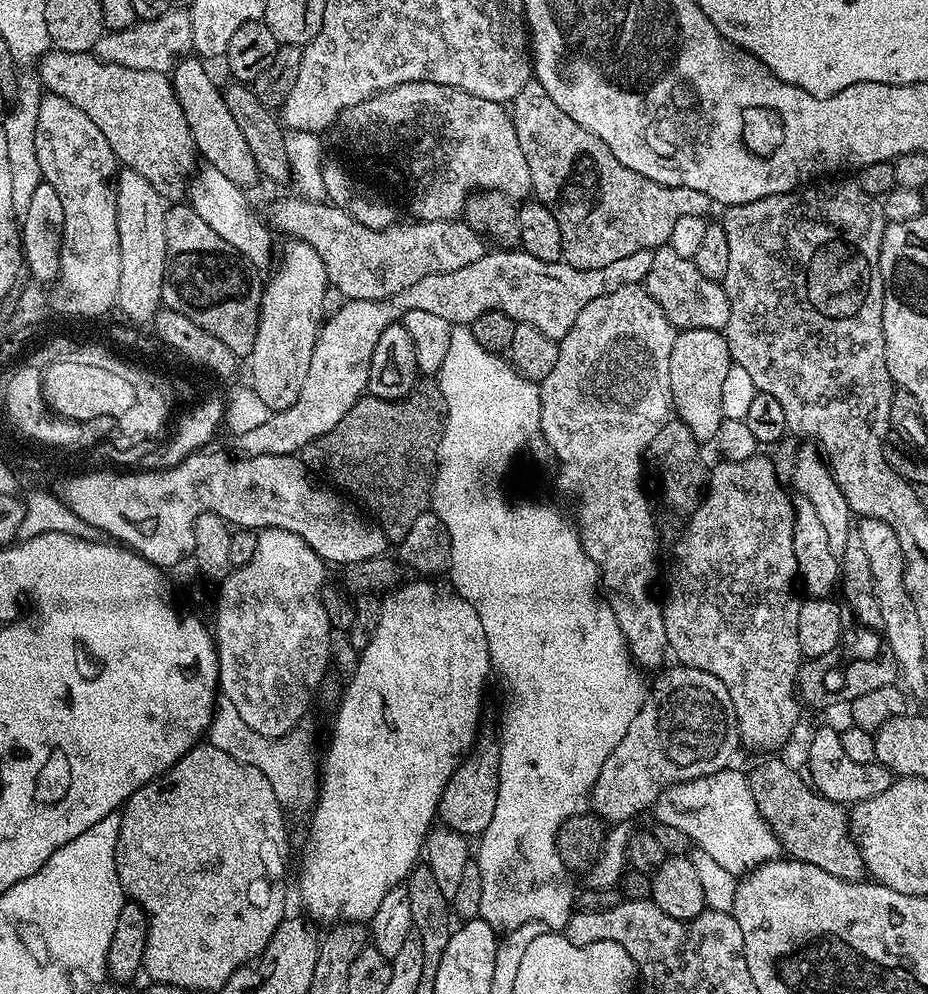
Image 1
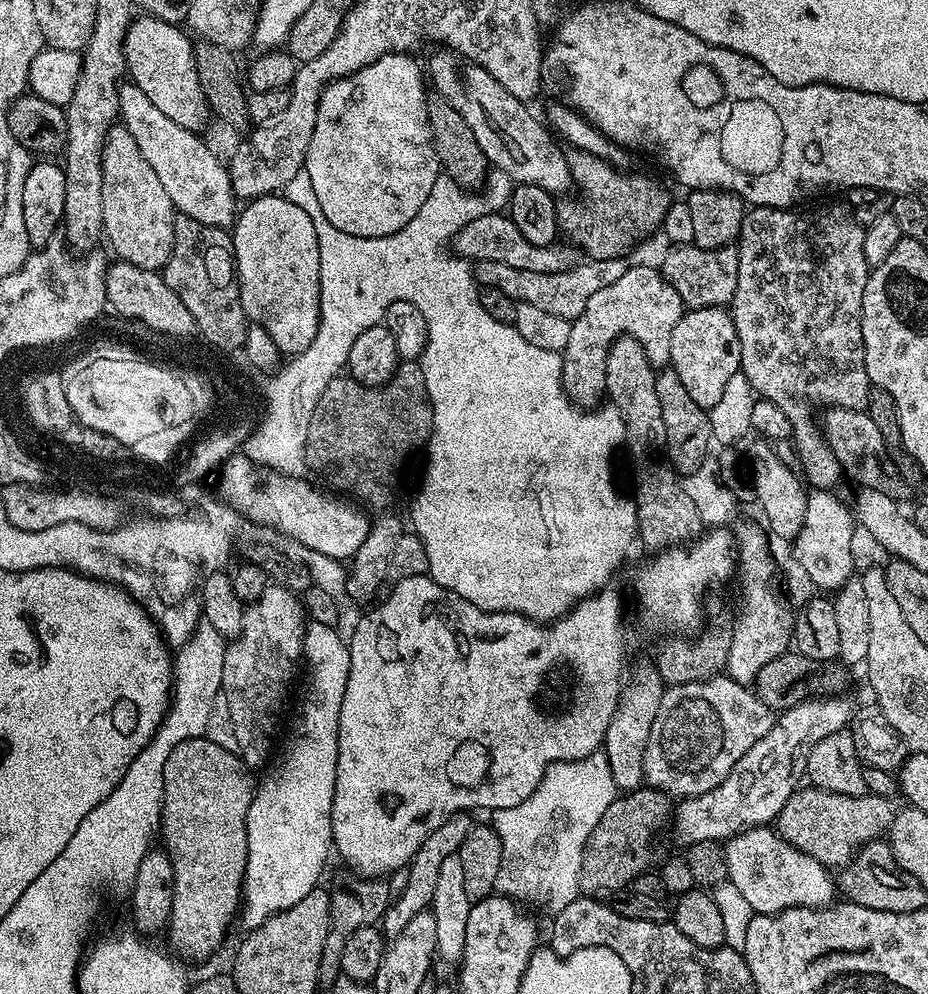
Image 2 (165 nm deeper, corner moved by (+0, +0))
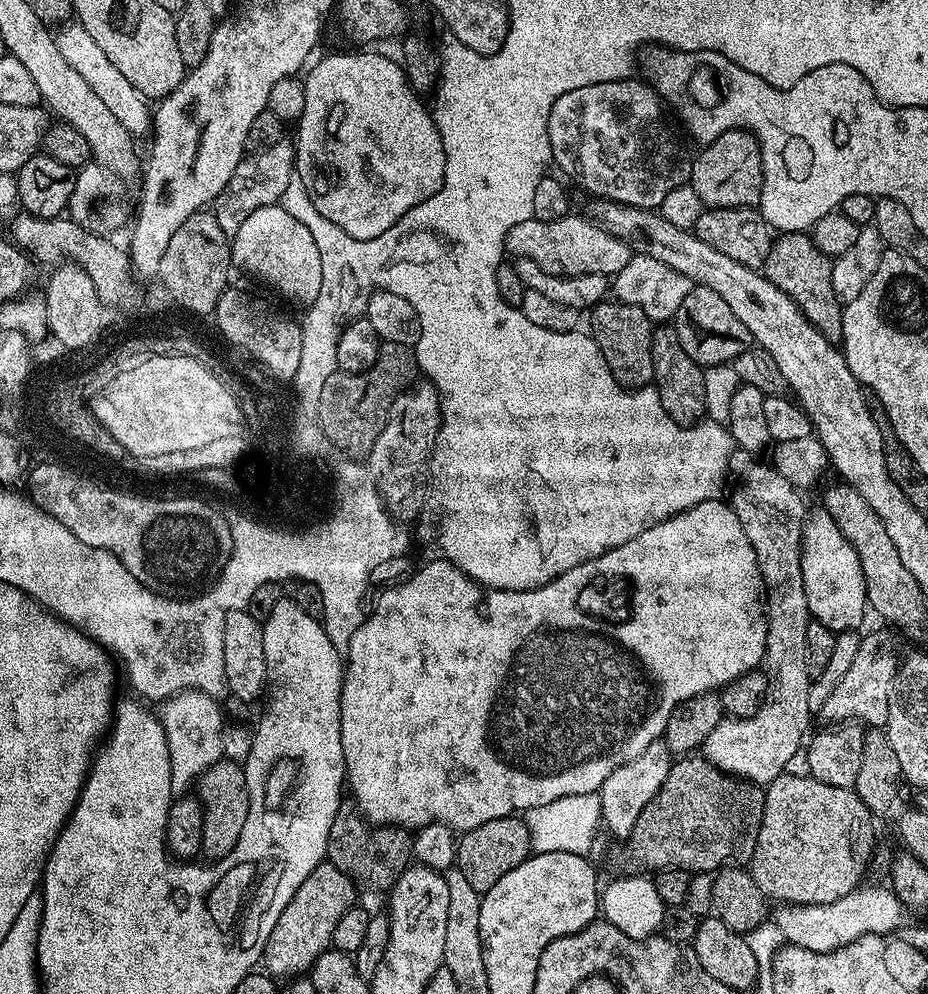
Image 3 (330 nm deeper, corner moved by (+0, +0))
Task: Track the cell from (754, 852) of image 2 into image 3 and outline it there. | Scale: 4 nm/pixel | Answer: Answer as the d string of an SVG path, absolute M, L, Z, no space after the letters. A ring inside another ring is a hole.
M860 886L854 892L822 905L789 904L776 909L774 923L782 930L787 943L814 950L833 952L863 936L887 936L901 927L900 919L906 916L906 909L900 904L891 887L866 888Z

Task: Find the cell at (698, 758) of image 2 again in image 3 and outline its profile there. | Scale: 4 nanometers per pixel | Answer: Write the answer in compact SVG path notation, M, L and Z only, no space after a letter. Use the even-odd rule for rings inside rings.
M764 462L764 464L750 465L741 474L740 481L737 482L736 489L733 490L732 497L730 497L734 514L738 518L738 522L742 522L742 530L746 530L746 538L750 538L750 546L754 546L754 554L758 558L758 570L762 574L764 583L764 598L768 609L768 633L766 634L768 693L758 714L741 720L721 719L720 724L714 726L714 730L710 730L710 736L704 740L702 756L719 772L725 772L727 776L735 776L737 780L747 782L749 785L765 786L785 773L786 762L805 743L806 737L809 735L808 719L813 719L814 716L807 701L810 673L806 634L810 615L807 608L806 590L803 586L802 558L800 557L806 521L804 500L800 496L803 495L797 488L790 486L790 482L786 482L786 478L782 478L782 474L778 474L778 470L773 468L771 463Z

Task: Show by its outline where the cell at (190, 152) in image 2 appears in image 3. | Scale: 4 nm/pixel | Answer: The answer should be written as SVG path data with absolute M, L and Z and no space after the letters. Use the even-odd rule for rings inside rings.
M64 22L57 28L60 29L55 29L54 37L58 50L62 50L62 58L66 58L66 62L70 62L70 66L74 66L78 74L82 74L90 90L98 94L98 99L108 107L110 114L114 114L114 118L118 118L118 122L122 122L122 126L126 126L133 138L147 137L154 124L149 101L137 88L130 86L130 82L126 82L126 77L118 70L118 66L114 66L110 58L106 58L106 53L96 45L94 38L90 38L89 32L80 23Z

